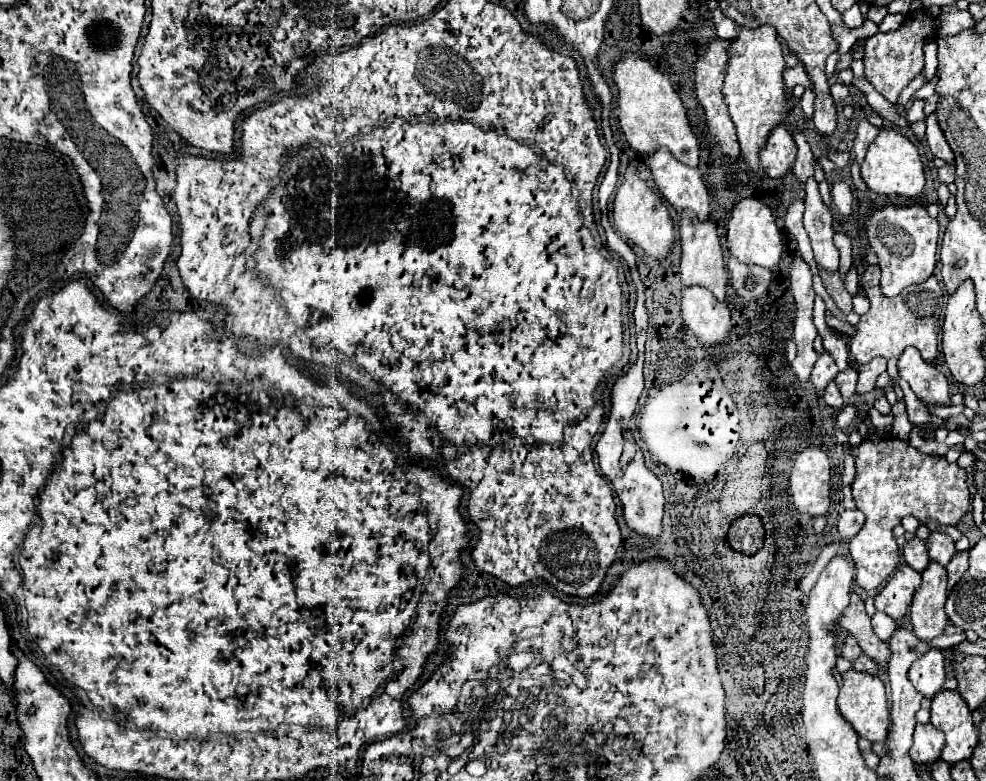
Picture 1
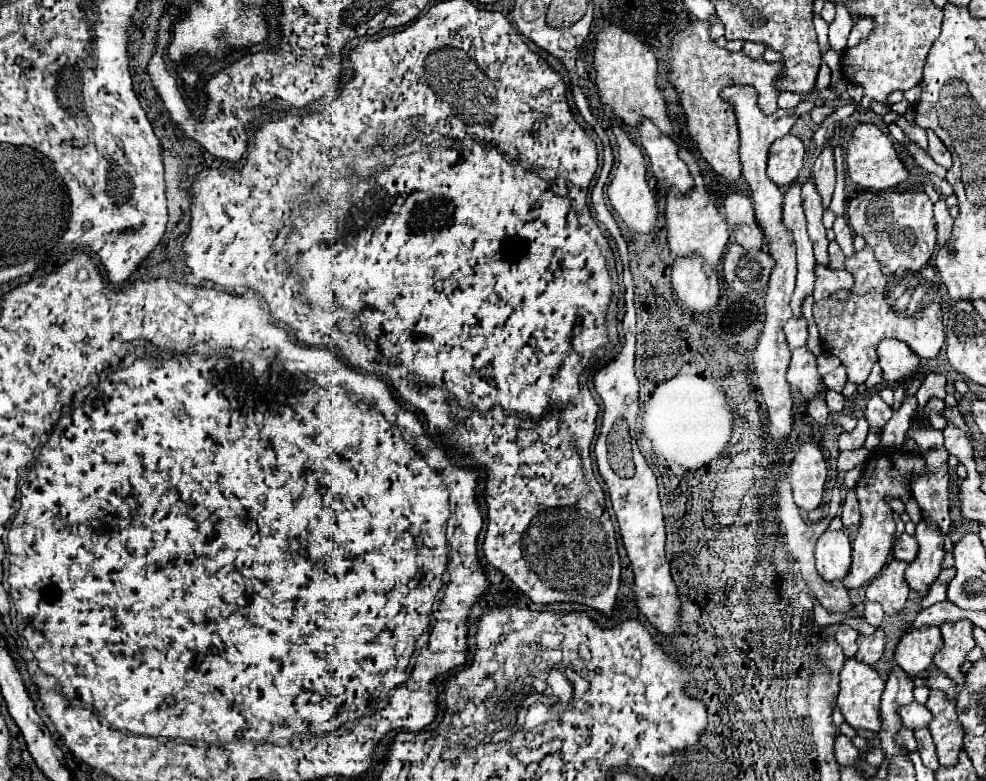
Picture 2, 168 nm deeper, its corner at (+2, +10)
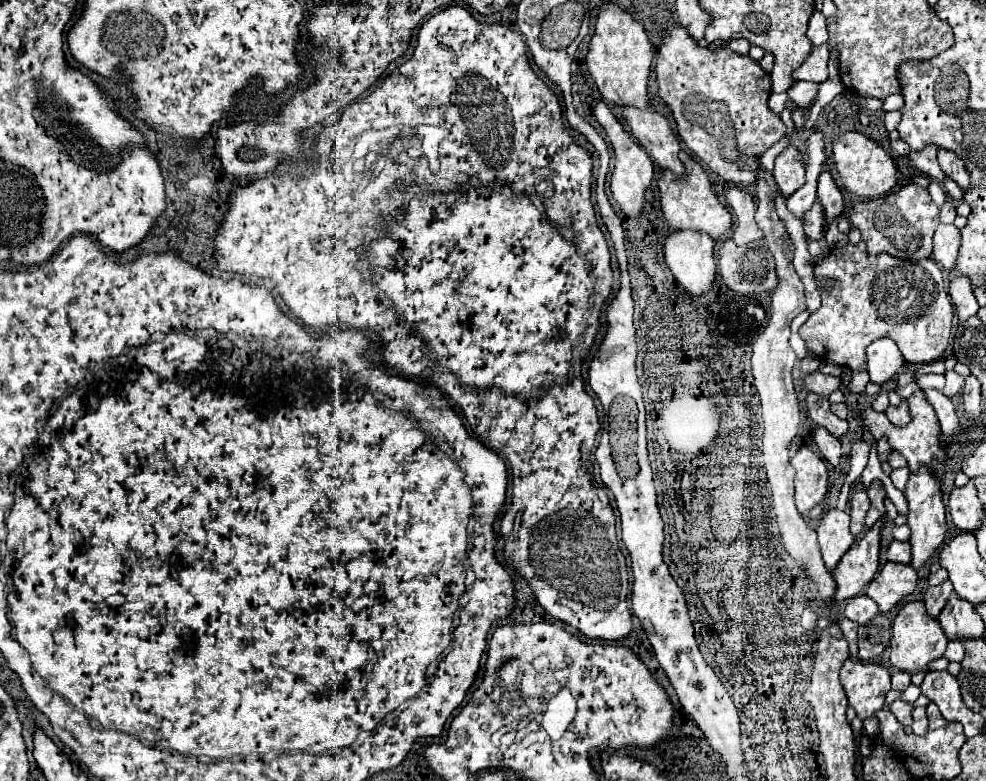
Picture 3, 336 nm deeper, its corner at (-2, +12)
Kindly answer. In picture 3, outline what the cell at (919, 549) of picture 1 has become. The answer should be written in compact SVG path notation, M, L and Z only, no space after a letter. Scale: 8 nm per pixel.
M894 540L886 552L890 562L902 562L902 564L910 564L910 544L908 542L898 542Z

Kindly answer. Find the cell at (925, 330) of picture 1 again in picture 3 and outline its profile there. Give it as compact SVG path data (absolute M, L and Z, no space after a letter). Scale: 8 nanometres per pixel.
M860 242L848 244L844 248L832 248L830 254L820 264L816 264L814 274L838 278L834 290L830 290L828 294L822 292L822 306L814 314L810 314L808 322L800 328L808 350L816 356L840 366L848 366L854 372L862 372L866 370L866 348L872 344L872 340L884 336L892 338L898 344L906 362L932 362L944 356L944 350L950 340L954 310L944 284L944 274L932 258L912 262L898 260L886 254L874 256L866 250L866 244Z

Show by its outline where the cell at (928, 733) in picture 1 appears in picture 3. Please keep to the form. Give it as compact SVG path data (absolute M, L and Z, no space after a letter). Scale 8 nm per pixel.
M894 700L892 704L890 704L890 712L898 718L898 722L900 724L904 724L904 726L910 726L912 724L912 710L914 710L914 706L910 704L910 702L904 702L904 700Z

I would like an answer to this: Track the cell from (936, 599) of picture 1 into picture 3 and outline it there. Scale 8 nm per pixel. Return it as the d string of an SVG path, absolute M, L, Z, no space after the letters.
M920 468L916 474L910 474L910 480L906 484L906 500L908 500L908 526L912 530L910 544L912 544L912 562L910 566L920 572L928 558L942 546L946 538L946 512L944 512L944 502L942 502L942 492L938 480L934 480L932 472L928 468Z

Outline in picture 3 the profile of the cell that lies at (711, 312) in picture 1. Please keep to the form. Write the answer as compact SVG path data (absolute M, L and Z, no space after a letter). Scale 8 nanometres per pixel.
M670 232L664 246L664 262L668 264L670 272L674 274L676 282L694 296L702 296L710 292L716 280L716 258L714 258L714 240L706 236L706 232Z

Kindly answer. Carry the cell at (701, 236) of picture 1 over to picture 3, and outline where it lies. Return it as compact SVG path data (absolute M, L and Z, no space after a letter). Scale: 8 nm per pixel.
M684 150L680 152L680 160L686 166L684 176L676 176L672 172L662 172L662 176L658 180L658 190L660 190L660 202L662 202L664 218L666 218L668 226L670 226L670 230L686 230L686 228L704 230L716 242L720 242L732 230L732 226L734 226L732 224L732 214L716 198L716 194L712 190L712 184L708 180L708 174L698 164L698 160L694 160Z

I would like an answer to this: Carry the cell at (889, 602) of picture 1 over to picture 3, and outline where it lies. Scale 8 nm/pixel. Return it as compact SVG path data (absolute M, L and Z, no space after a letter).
M886 562L884 568L868 584L866 594L880 606L880 612L890 612L914 592L916 580L918 576L908 564Z

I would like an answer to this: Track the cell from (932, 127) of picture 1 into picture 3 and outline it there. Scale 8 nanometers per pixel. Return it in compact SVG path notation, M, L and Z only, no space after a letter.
M938 148L938 164L940 164L942 172L944 172L948 178L952 178L962 190L964 190L964 188L970 188L970 176L968 176L968 172L966 172L966 168L964 168L962 158L960 158L956 152Z

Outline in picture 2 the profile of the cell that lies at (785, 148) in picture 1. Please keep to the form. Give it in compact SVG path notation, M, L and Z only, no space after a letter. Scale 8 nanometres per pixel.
M786 136L770 146L768 178L778 186L788 186L798 178L804 164L804 144L796 136Z

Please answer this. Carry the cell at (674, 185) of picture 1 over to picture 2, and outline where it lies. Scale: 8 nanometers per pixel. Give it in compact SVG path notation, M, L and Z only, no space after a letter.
M642 118L638 132L642 148L650 158L654 178L666 186L676 186L682 192L690 190L694 180L688 172L688 166L678 158L678 146L646 118Z

